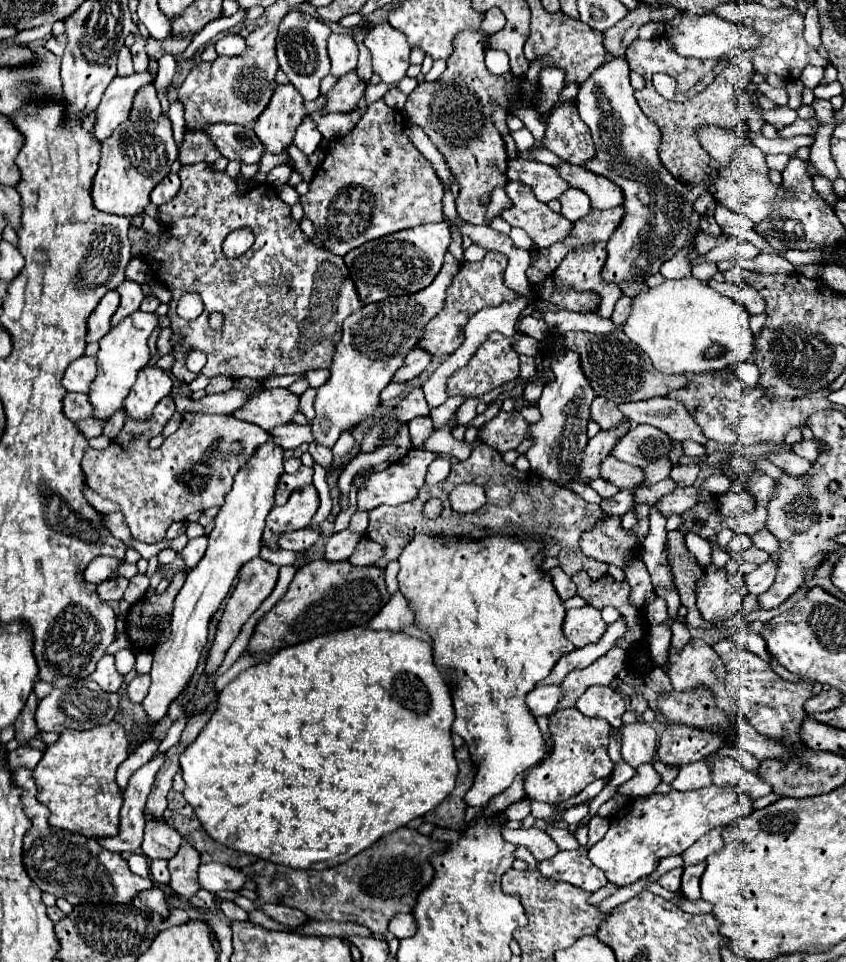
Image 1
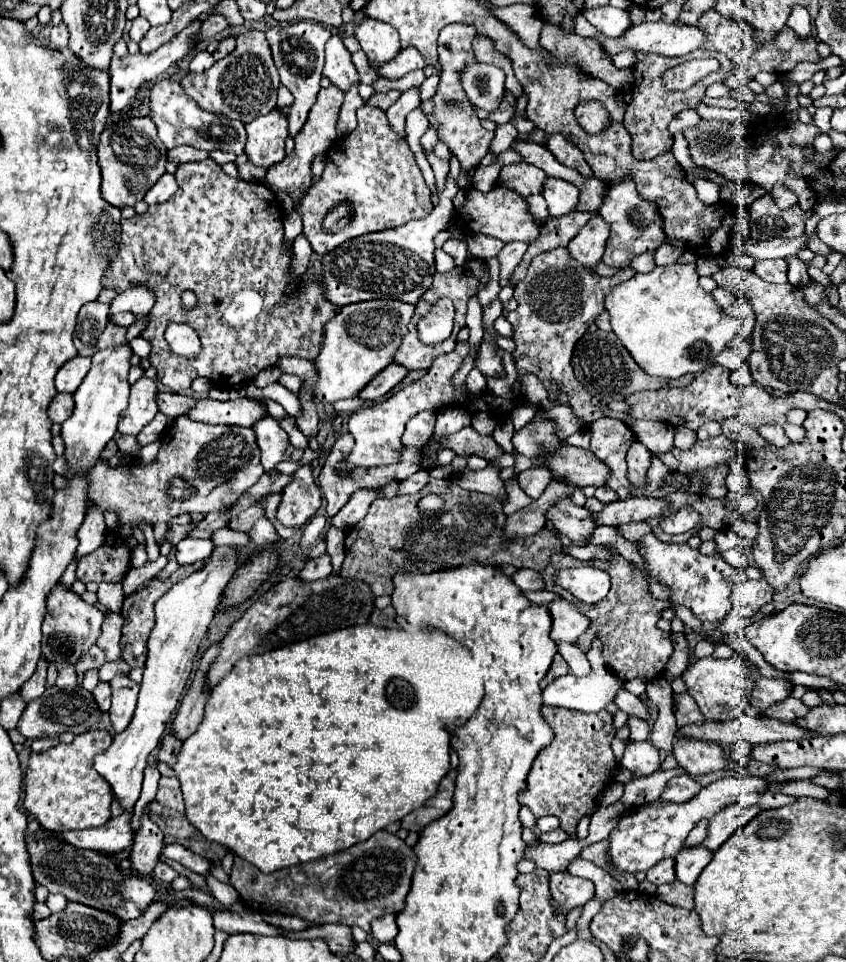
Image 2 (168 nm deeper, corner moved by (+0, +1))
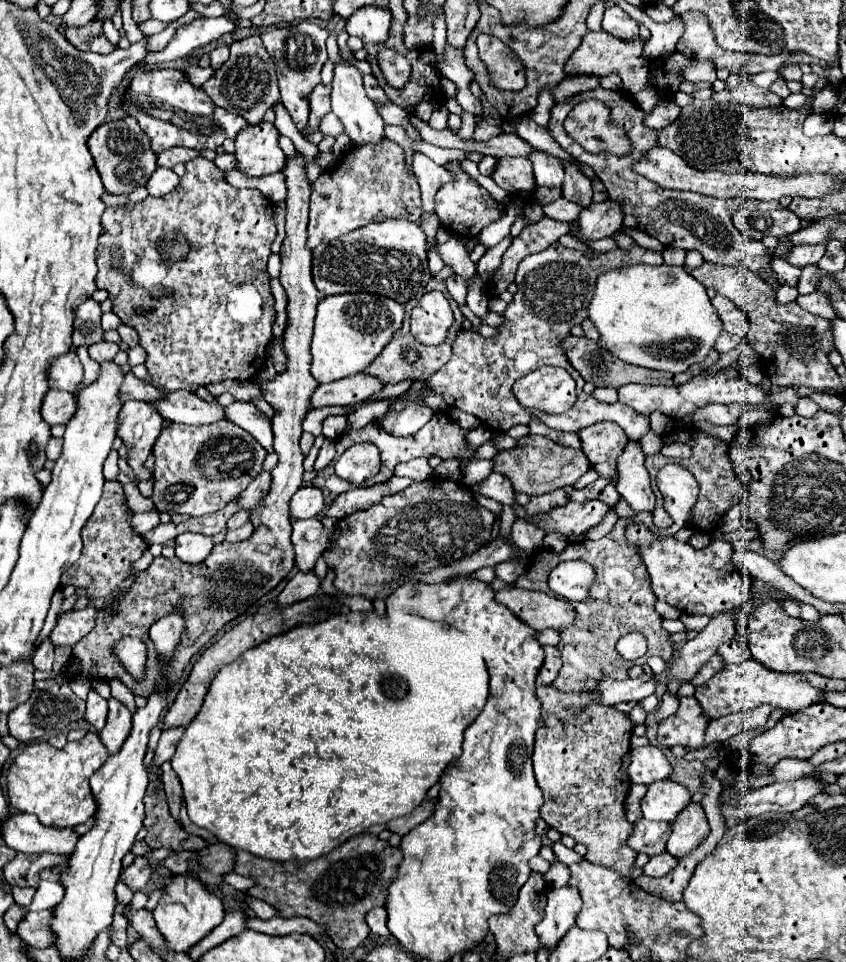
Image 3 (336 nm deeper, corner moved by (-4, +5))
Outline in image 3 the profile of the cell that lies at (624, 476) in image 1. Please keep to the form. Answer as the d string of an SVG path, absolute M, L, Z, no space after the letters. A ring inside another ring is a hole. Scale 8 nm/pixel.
M532 435L520 437L514 449L498 451L492 461L494 461L494 471L508 477L516 493L526 493L526 495L544 495L548 491L574 485L590 469L588 459L580 449L578 451L564 449L554 441L548 441L546 437L532 437Z

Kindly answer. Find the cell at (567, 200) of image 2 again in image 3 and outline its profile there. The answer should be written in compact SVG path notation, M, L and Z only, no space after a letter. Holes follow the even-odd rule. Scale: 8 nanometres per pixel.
M538 149L530 153L530 161L534 167L534 179L538 187L560 187L562 185L562 179L564 179L562 161Z

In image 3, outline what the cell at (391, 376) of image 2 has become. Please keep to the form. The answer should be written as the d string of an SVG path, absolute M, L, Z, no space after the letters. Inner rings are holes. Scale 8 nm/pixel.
M358 373L340 381L318 385L310 397L310 409L328 405L356 405L368 399L370 395L378 393L380 389L380 381L372 381L372 377L364 377L362 373Z

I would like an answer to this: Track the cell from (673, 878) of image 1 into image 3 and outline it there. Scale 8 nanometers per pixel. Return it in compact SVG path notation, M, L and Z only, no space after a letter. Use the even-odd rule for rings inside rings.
M660 853L650 857L650 861L644 865L644 875L648 877L662 877L666 875L670 869L674 869L678 863L676 857L672 857L670 853Z

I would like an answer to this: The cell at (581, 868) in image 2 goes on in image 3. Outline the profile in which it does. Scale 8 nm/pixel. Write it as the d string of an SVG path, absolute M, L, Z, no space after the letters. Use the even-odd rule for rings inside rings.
M560 841L552 845L552 851L554 851L556 859L558 859L560 863L564 863L564 865L570 865L570 863L574 863L574 861L580 861L580 859L582 859L582 857L580 857L580 855L578 855L574 849L564 847Z

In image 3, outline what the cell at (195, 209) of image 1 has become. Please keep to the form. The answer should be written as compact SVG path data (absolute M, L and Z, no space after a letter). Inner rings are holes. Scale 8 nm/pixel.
M196 157L186 163L186 175L180 179L178 187L172 193L168 193L164 197L156 197L156 199L146 197L140 203L128 201L118 207L106 207L106 211L102 215L102 235L100 235L98 251L96 251L96 265L98 265L96 287L108 291L108 297L114 303L112 311L120 317L120 321L138 331L138 337L140 337L138 343L148 353L144 365L148 369L148 377L150 377L152 385L156 385L164 391L186 389L186 391L194 393L200 385L210 385L210 383L218 383L224 379L248 381L260 371L264 357L266 357L266 347L272 337L272 323L274 323L274 297L270 297L270 279L266 273L266 261L270 257L270 245L272 245L274 237L276 237L276 227L274 227L274 219L272 219L272 203L258 189L234 189L232 185L228 185L224 179L224 173L212 161L208 161L204 157ZM144 259L158 261L166 267L162 281L132 279L136 267L140 267L140 263L144 263ZM134 307L144 307L146 313L136 315Z

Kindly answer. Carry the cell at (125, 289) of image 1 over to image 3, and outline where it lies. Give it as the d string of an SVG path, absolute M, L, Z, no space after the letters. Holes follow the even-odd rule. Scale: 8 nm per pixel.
M100 341L100 343L94 343L94 345L90 345L90 347L88 347L88 355L90 355L96 363L112 361L116 353L118 353L118 345L116 345L116 343Z

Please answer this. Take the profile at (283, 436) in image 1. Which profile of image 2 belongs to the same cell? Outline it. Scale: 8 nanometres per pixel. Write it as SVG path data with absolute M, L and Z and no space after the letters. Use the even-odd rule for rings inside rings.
M264 417L264 421L258 421L252 429L256 433L258 447L262 451L262 465L268 471L268 469L276 467L276 463L280 463L284 459L286 447L290 445L288 433L272 417Z

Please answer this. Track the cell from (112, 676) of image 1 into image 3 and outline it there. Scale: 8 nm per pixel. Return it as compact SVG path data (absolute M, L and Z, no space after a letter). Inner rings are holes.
M94 689L90 691L88 695L88 701L86 701L86 713L84 713L84 721L90 723L96 733L100 733L106 725L106 715L108 715L108 705L106 705L106 699L102 699Z

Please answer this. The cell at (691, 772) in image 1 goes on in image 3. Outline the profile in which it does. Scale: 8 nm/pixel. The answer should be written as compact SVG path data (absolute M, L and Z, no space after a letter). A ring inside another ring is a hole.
M660 781L656 785L650 785L648 793L640 801L642 817L648 821L674 821L676 815L680 813L680 809L684 809L684 805L688 805L688 801L690 801L690 791L684 785L680 785L676 781Z

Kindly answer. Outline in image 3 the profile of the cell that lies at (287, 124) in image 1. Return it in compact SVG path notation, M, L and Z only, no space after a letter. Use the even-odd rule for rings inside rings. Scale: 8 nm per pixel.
M274 123L244 127L236 137L236 169L248 177L264 177L282 171L286 155L278 147L278 137Z

